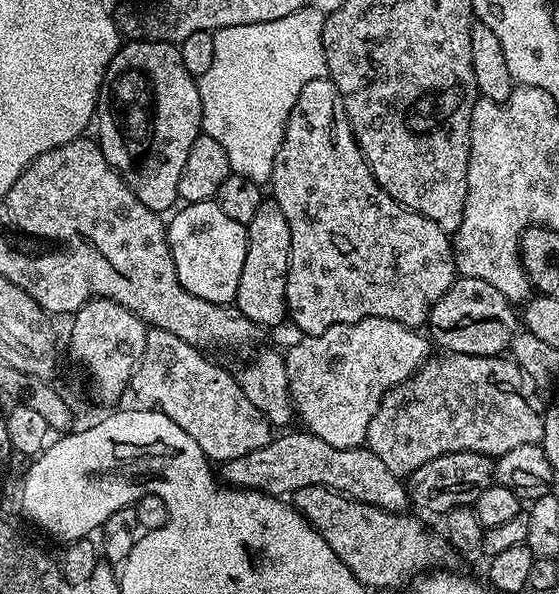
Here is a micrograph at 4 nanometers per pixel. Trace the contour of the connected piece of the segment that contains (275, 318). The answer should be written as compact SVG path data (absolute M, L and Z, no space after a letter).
M264 199L261 200L254 219L250 219L247 226L246 263L242 267L242 279L238 279L234 308L258 327L276 325L280 320L285 320L288 312L286 283L288 261L292 258L290 223L286 223L286 215L282 215L282 207L278 207L276 201Z

